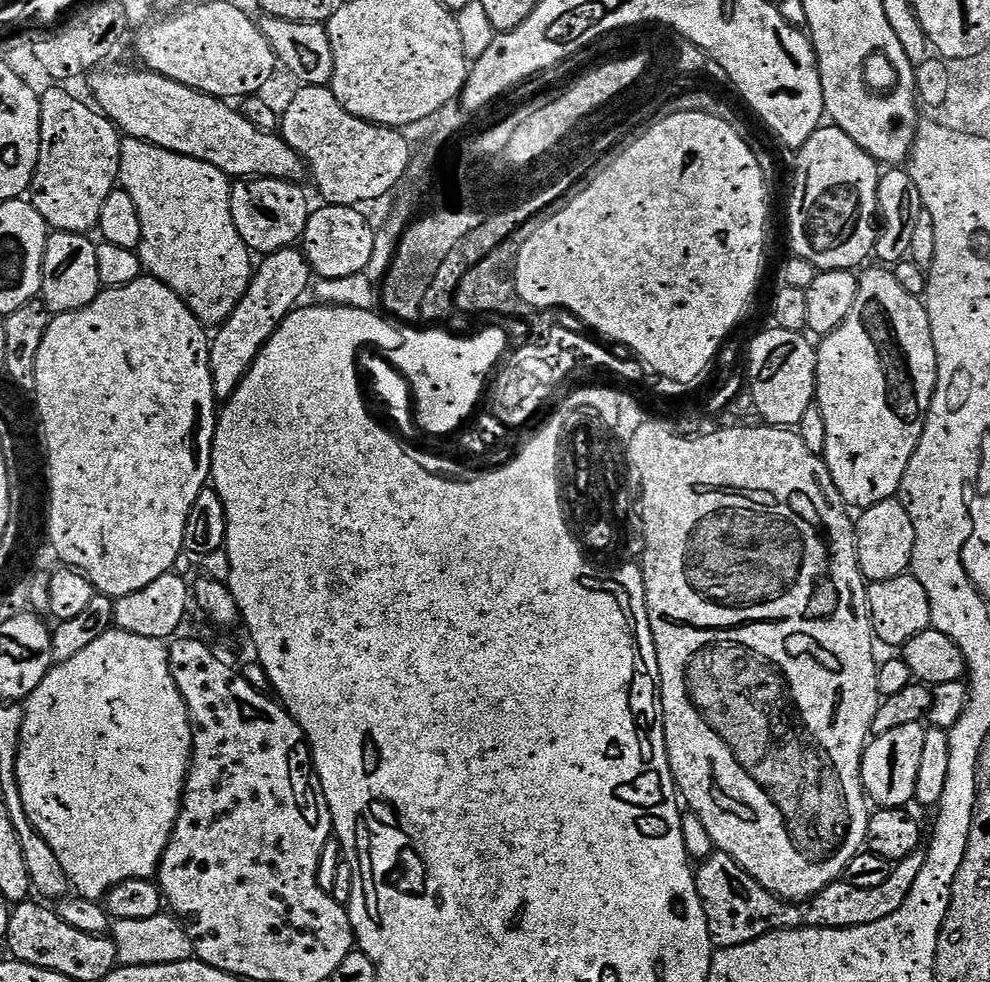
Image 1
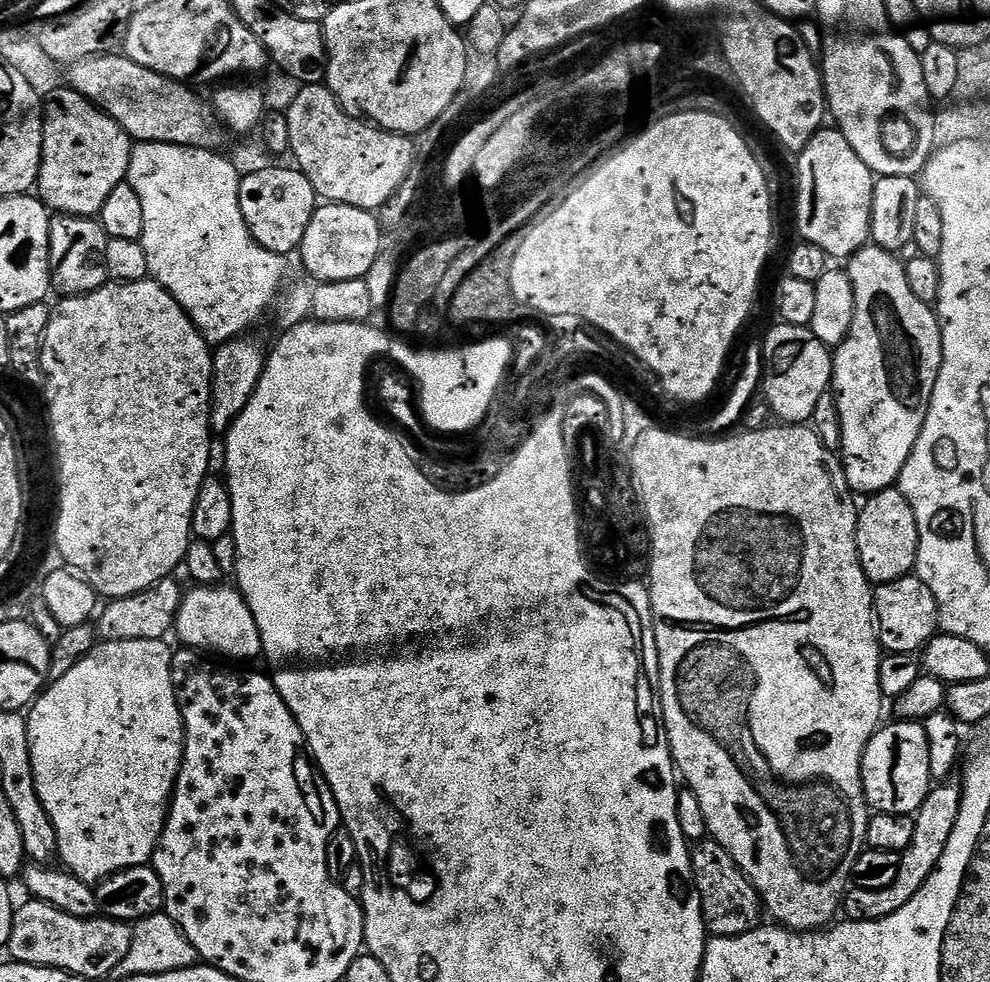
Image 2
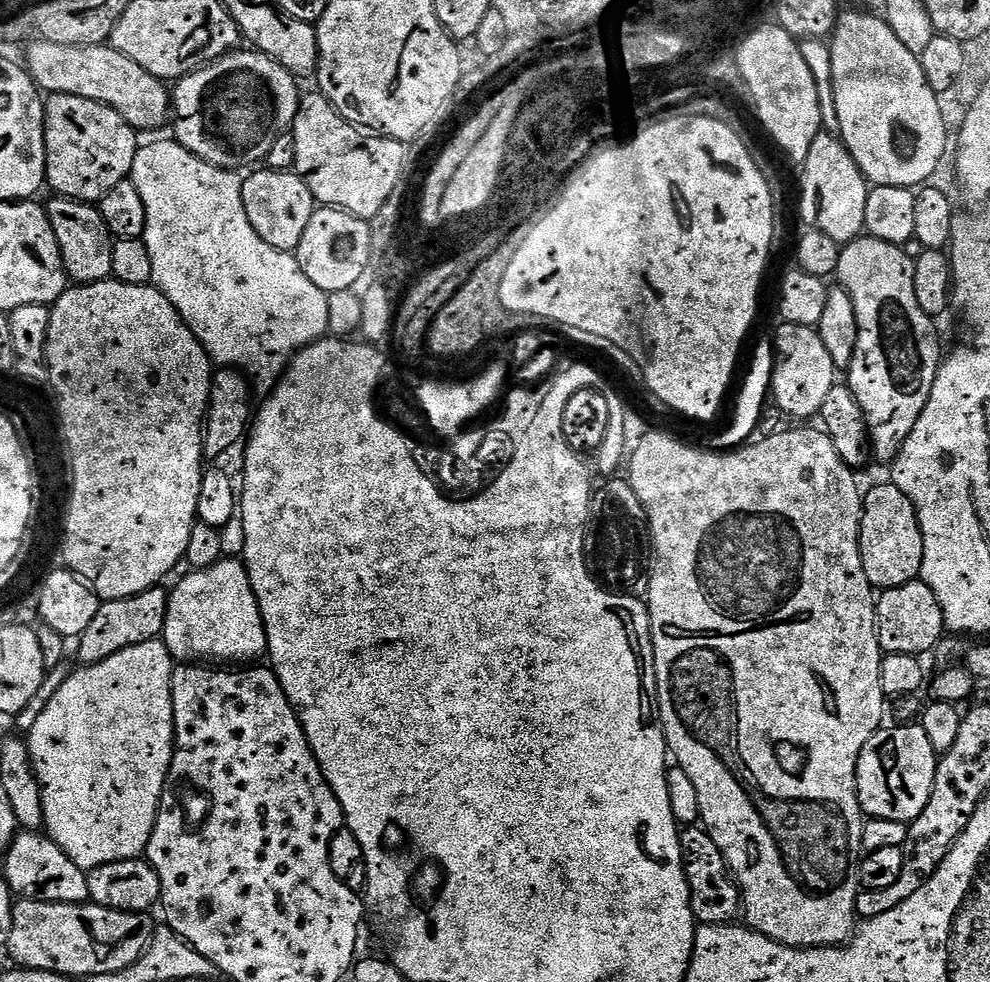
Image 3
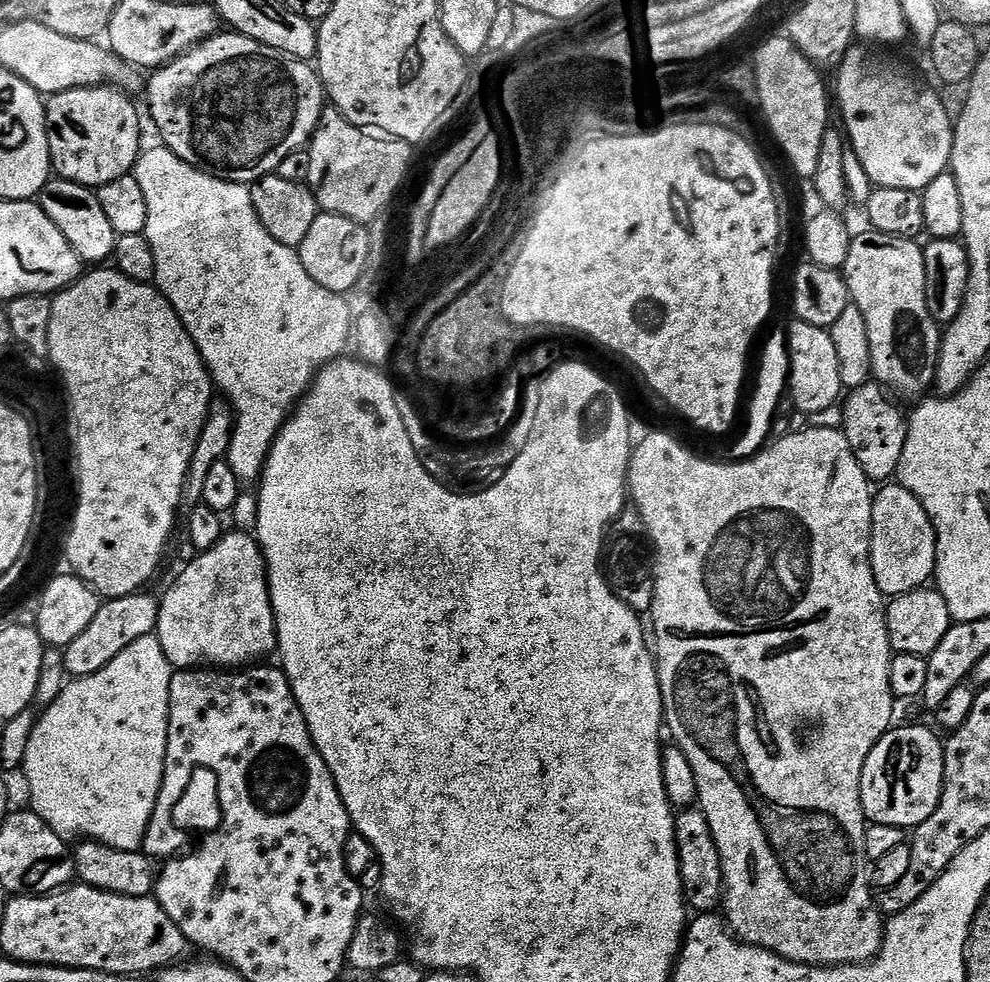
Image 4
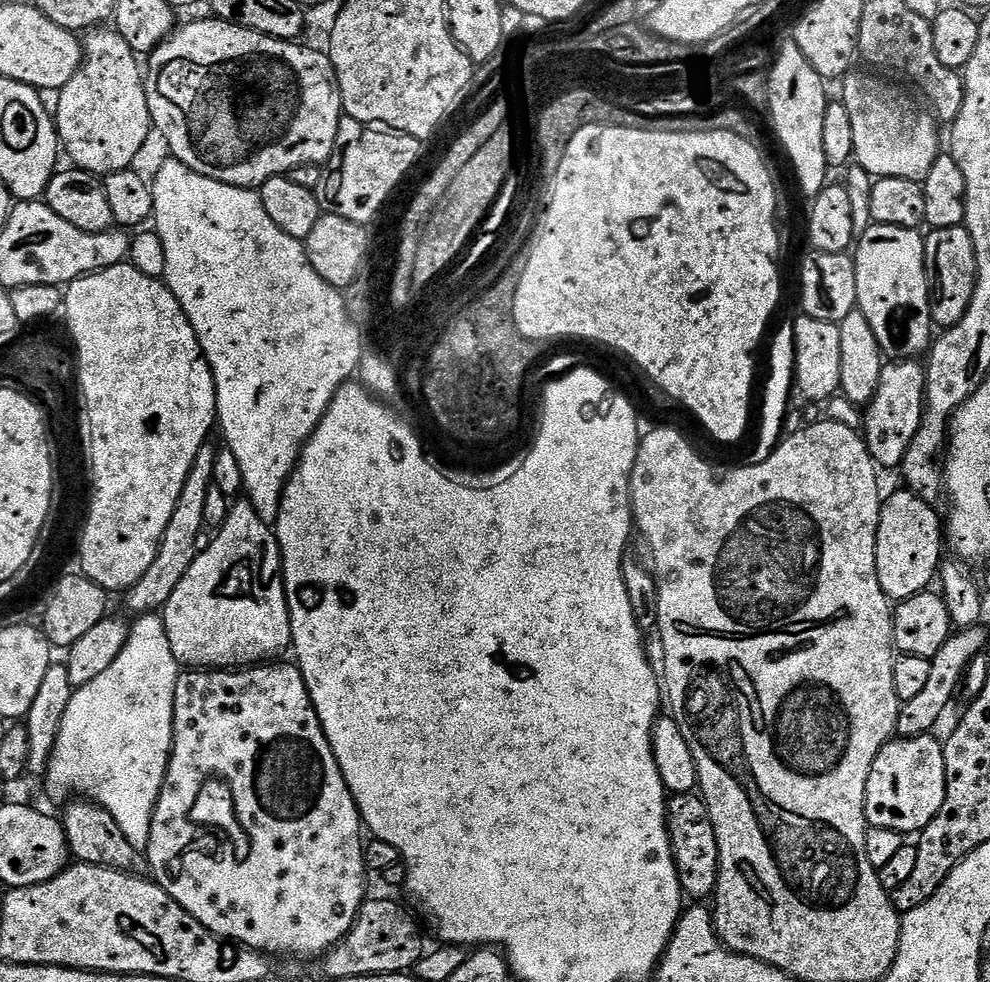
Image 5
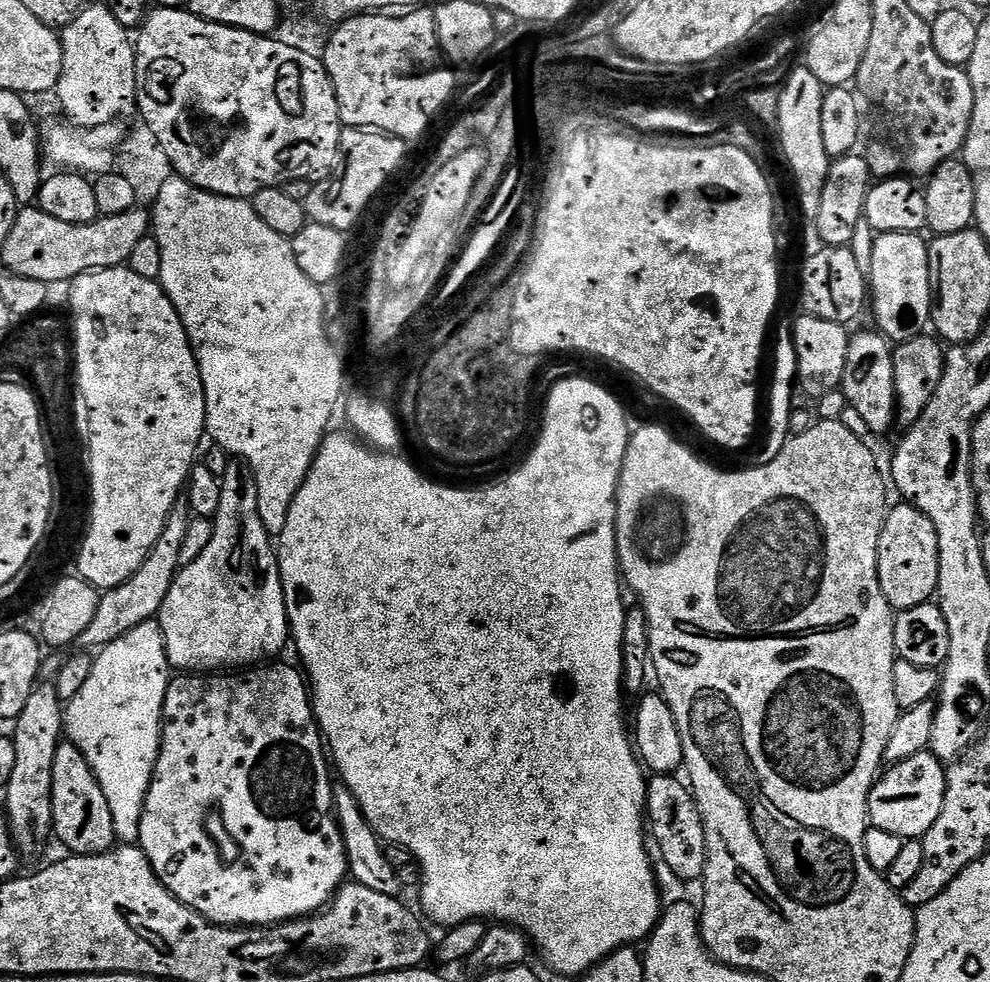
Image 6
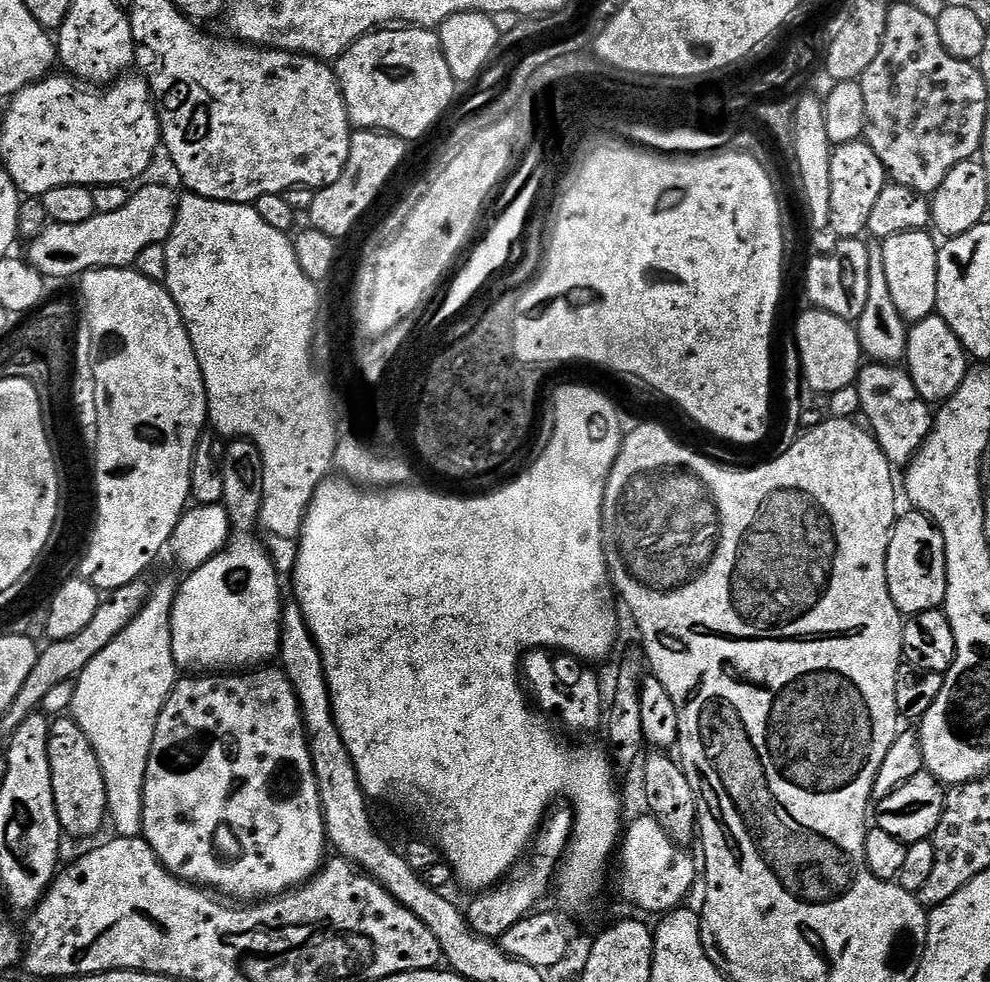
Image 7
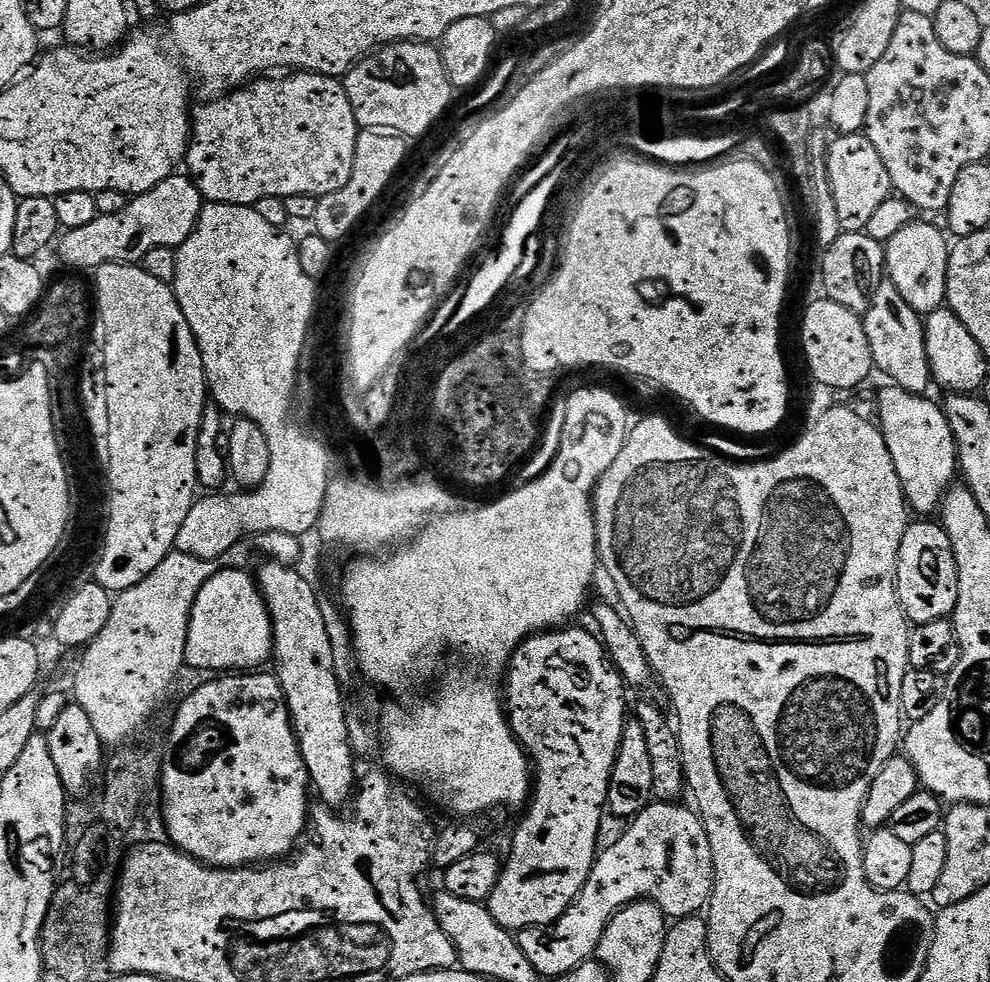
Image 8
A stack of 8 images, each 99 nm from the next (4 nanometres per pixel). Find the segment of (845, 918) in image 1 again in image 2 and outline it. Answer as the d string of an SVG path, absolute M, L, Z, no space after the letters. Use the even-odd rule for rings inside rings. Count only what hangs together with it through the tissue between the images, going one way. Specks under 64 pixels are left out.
M940 782L929 792L928 797L922 802L922 806L914 814L914 838L910 838L910 846L900 858L898 878L890 882L882 890L862 890L853 887L844 897L842 912L849 920L881 920L906 906L918 890L934 874L938 862L942 858L942 850L946 850L946 842L950 842L950 833L954 831L954 822L958 822L958 810L960 809L959 783ZM705 838L691 849L691 854L692 883L695 884L700 895L705 929L712 936L741 936L761 927L760 889L732 861L724 847L716 840Z

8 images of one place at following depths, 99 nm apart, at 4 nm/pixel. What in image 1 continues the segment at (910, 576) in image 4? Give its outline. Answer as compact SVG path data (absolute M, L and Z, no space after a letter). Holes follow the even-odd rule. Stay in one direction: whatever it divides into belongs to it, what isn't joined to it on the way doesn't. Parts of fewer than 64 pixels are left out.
M893 498L865 508L859 513L855 526L858 566L865 581L886 582L905 575L911 569L916 531L903 502Z

